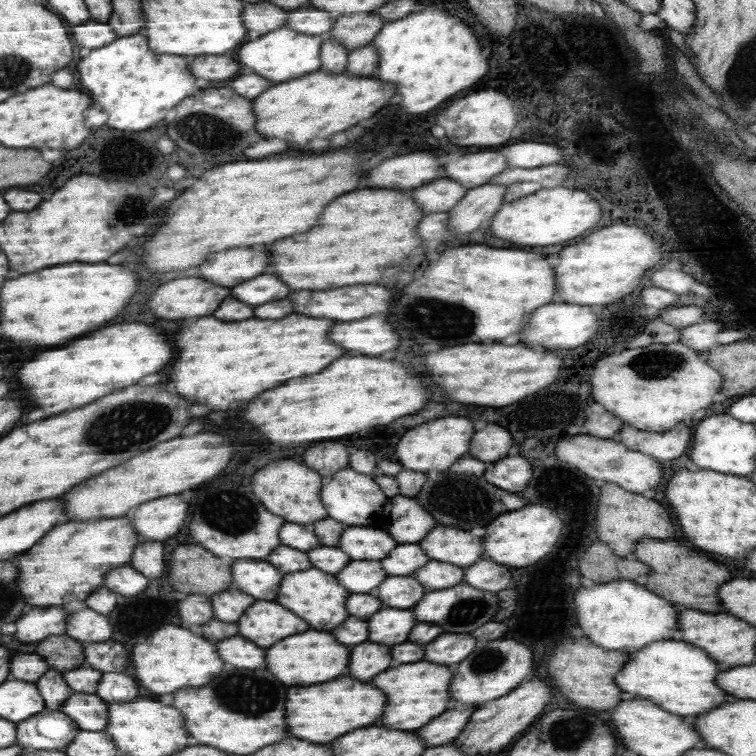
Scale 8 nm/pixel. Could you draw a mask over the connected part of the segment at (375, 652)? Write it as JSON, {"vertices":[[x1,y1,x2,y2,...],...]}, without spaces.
{"vertices":[[364,642,352,648,352,674,360,682,370,682,378,672,384,672,390,666,390,648]]}

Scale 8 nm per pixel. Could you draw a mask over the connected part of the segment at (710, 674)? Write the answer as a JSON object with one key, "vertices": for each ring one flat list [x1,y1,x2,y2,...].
{"vertices":[[664,640,644,646,644,650,636,650,632,662,620,670,620,678,616,678,616,682,620,682,626,692,648,698,650,702,660,702,660,706,664,706,664,710,672,710,672,714,696,716,720,706,726,700,726,692,714,684,714,676,718,672,718,664,712,664,704,650,686,642]]}

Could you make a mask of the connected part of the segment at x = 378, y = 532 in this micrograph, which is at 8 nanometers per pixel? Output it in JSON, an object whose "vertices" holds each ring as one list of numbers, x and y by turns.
{"vertices":[[371,526,345,527,338,548,352,560,380,560,390,554,399,542,384,529]]}

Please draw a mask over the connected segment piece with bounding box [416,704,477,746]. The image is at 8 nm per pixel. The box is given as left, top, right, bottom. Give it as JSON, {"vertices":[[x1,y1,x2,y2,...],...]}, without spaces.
{"vertices":[[466,704,452,705,452,708,448,708,447,712,436,717,436,722,422,726,420,730,416,730,416,734,420,734,420,738,424,738,424,742,428,742,427,746,438,746,453,742,460,731,466,727,470,715,476,708,476,706,466,706]]}

